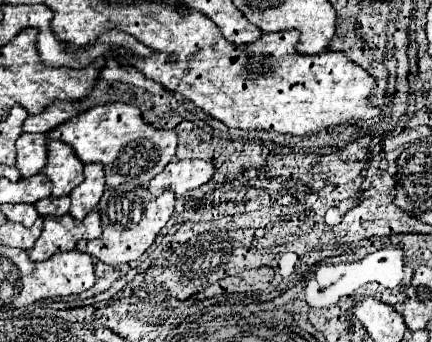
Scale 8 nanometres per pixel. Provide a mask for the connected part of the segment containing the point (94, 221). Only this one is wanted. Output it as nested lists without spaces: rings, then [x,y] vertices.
[[[90,212],[82,222],[66,216],[44,216],[44,230],[36,244],[30,248],[30,260],[42,262],[52,254],[74,250],[76,242],[82,238],[98,238],[102,234],[100,214]]]

